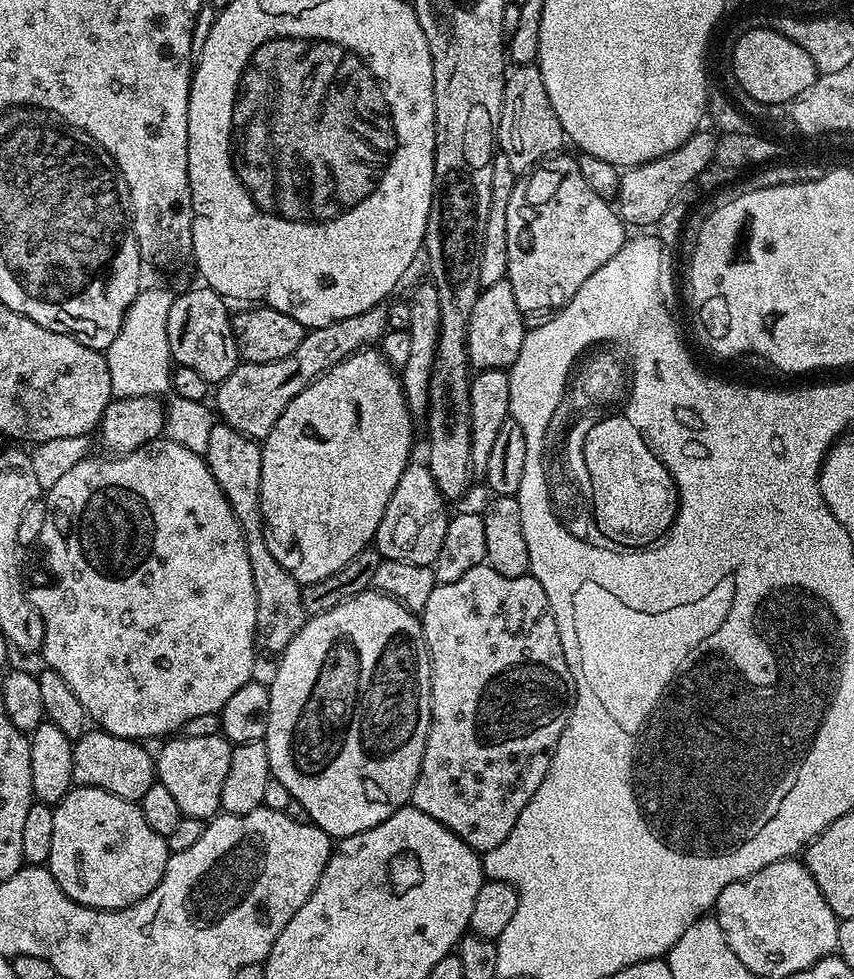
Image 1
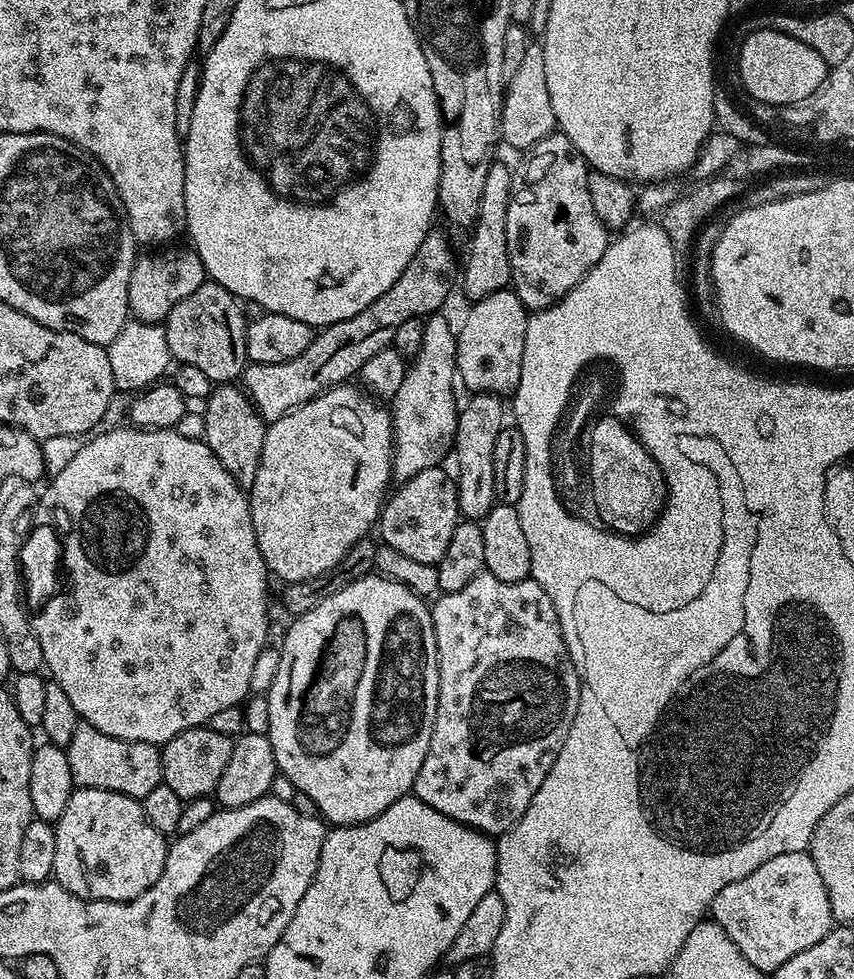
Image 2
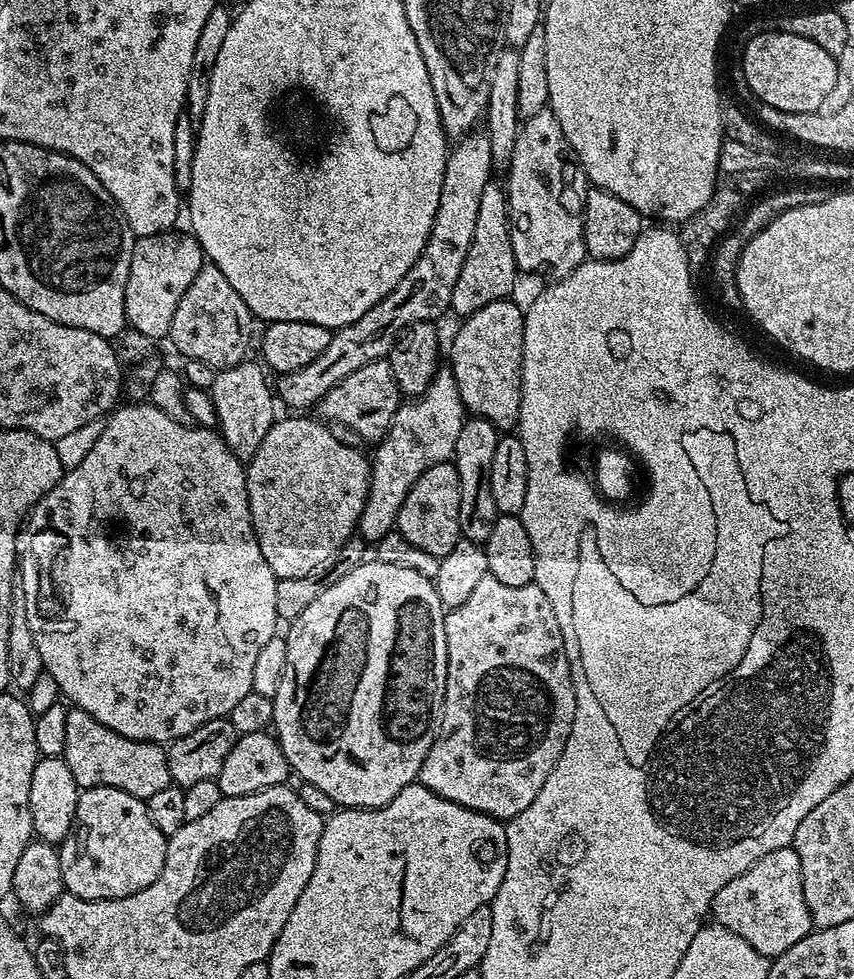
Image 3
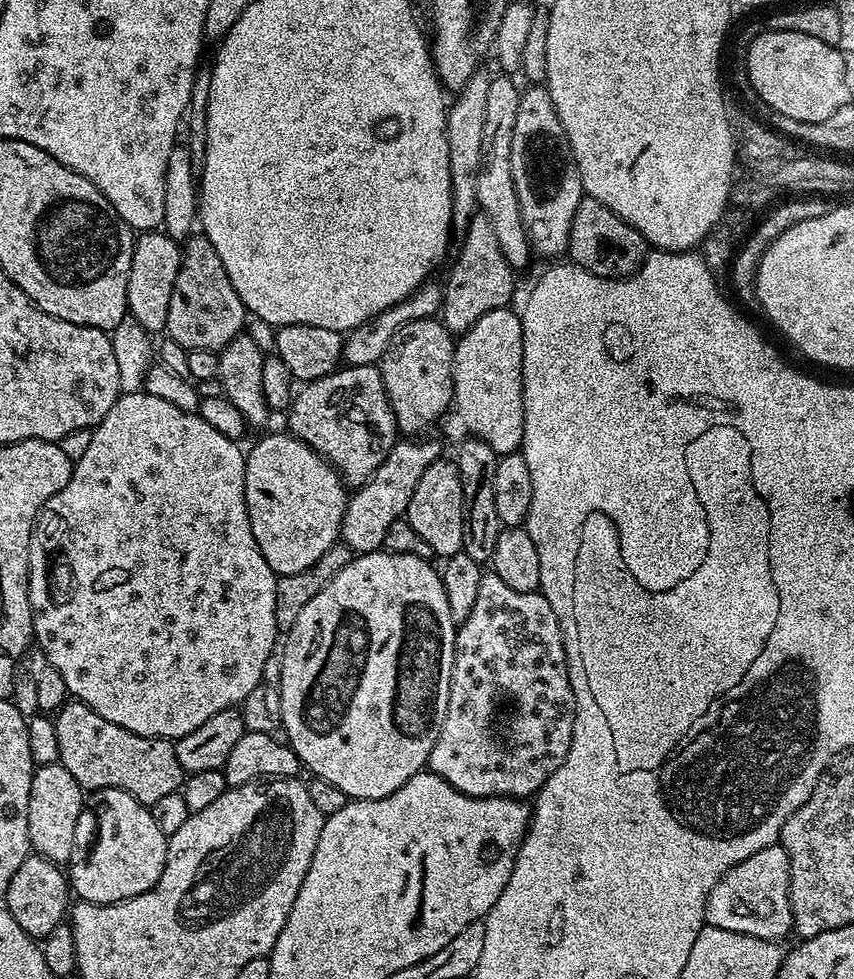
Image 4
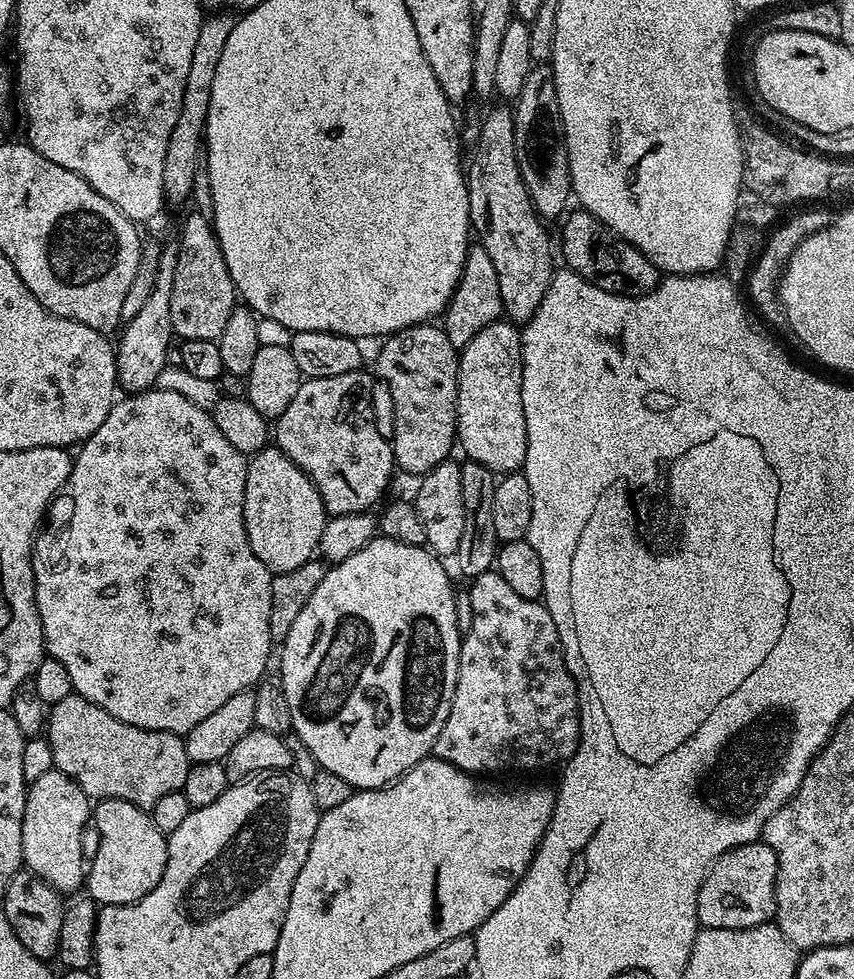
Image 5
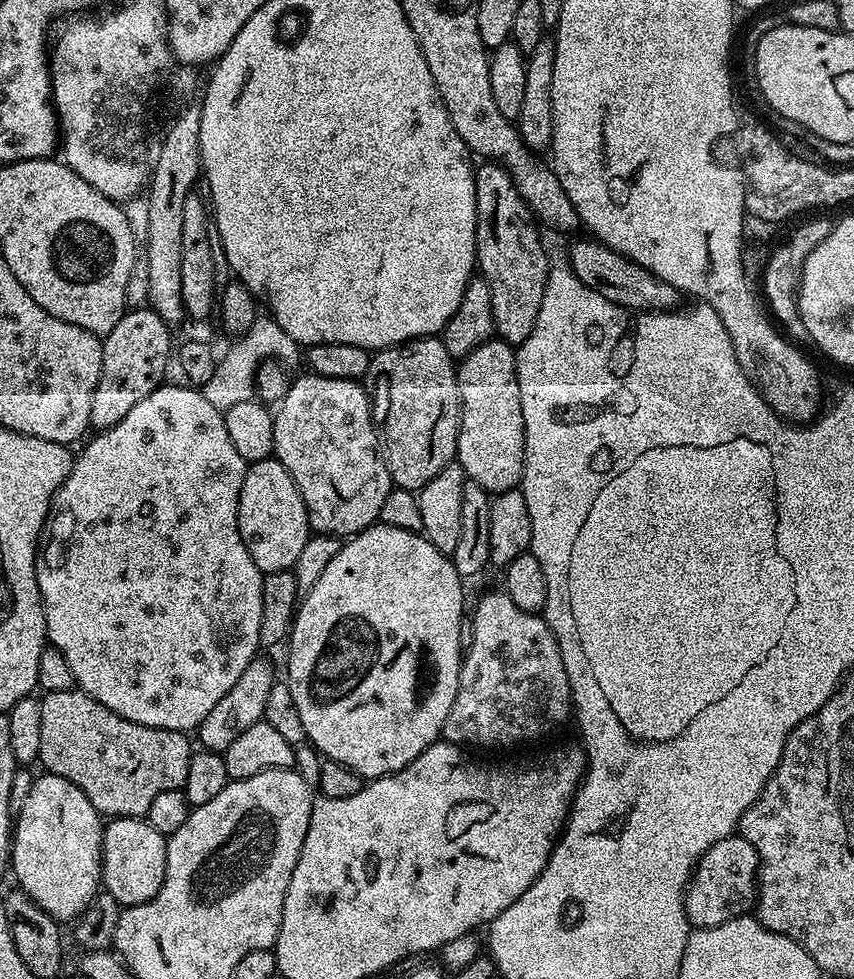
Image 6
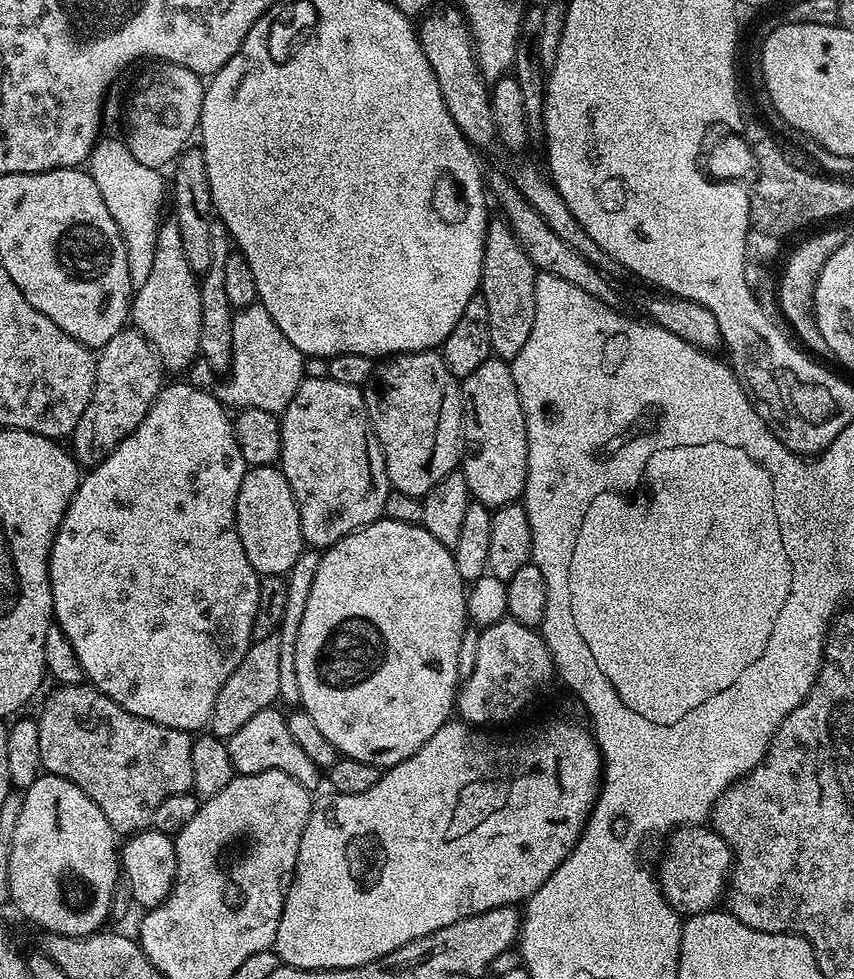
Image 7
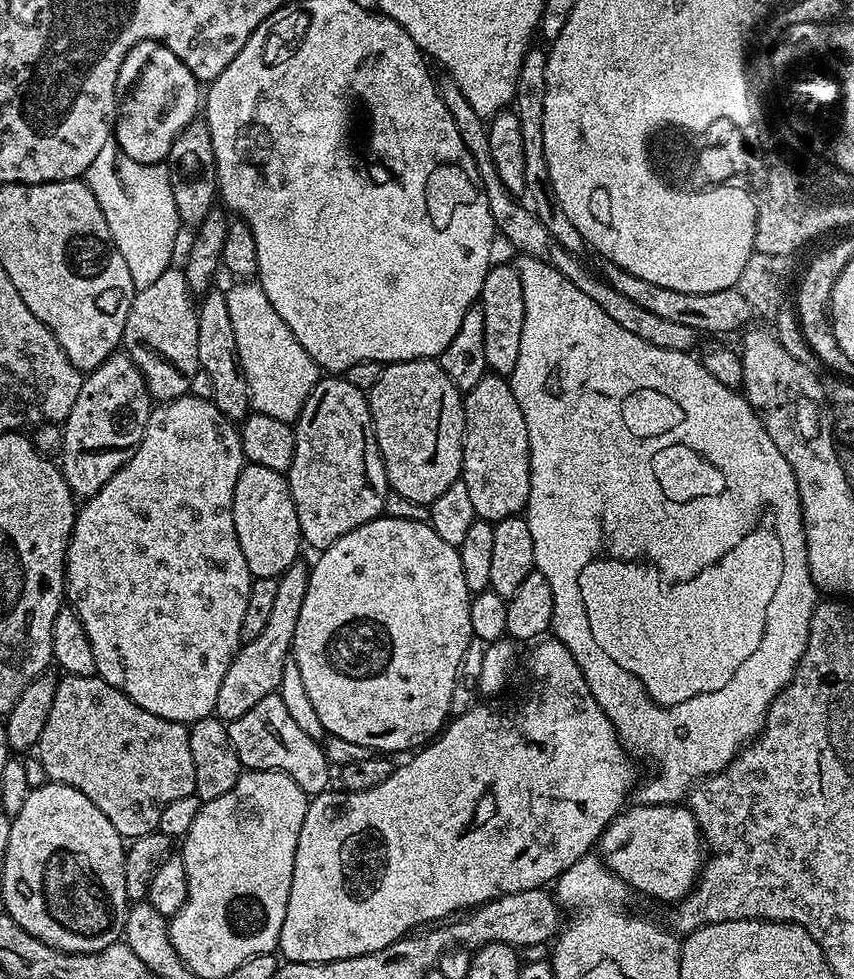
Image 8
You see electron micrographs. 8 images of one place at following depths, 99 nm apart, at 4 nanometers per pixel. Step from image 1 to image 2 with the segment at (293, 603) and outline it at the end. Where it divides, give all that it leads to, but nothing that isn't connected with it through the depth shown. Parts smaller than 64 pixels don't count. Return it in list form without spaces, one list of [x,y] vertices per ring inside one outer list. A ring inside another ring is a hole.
[[[232,382],[213,387],[202,413],[205,420],[204,443],[210,446],[214,458],[226,466],[226,474],[230,474],[240,488],[252,489],[254,477],[258,475],[258,462],[262,458],[262,442],[268,429],[266,421],[248,399],[248,393]]]

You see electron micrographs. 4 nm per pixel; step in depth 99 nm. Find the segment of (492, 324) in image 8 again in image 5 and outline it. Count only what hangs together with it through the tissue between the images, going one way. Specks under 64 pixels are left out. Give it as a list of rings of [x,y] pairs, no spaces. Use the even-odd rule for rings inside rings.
[[[500,104],[497,108],[492,108],[484,116],[484,121],[480,124],[480,141],[476,144],[476,149],[472,152],[472,161],[466,164],[466,179],[468,181],[468,223],[471,231],[474,233],[475,239],[483,245],[484,249],[490,254],[490,259],[494,261],[494,271],[498,274],[498,290],[502,290],[502,306],[504,307],[504,316],[511,323],[517,326],[523,326],[528,323],[530,318],[534,318],[534,310],[538,310],[538,306],[542,306],[542,298],[546,298],[546,290],[552,281],[554,265],[552,265],[552,252],[554,256],[554,244],[548,241],[548,232],[544,229],[545,221],[536,213],[534,202],[530,198],[530,194],[526,190],[526,182],[520,173],[518,166],[518,158],[516,157],[516,139],[514,138],[514,122],[516,117],[513,109],[508,108],[504,104]]]

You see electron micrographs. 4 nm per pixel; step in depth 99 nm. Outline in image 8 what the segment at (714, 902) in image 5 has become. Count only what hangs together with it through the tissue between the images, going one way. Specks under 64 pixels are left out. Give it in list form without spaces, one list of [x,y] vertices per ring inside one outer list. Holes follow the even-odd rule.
[[[633,803],[608,823],[598,841],[598,855],[605,868],[633,893],[678,902],[695,887],[700,875],[702,837],[694,814],[686,806]]]

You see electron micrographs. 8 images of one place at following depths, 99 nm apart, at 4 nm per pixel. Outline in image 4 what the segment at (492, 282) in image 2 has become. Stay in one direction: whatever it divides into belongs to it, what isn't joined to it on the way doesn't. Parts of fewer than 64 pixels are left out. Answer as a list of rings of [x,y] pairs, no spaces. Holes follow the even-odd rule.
[[[483,214],[473,216],[470,226],[462,233],[460,253],[452,264],[452,273],[448,281],[443,281],[444,301],[440,303],[439,319],[449,332],[463,334],[482,318],[482,314],[490,314],[490,310],[509,307],[513,302],[512,291],[516,288],[514,269],[506,262],[506,254],[502,254],[502,246],[498,246],[498,238],[494,235],[494,226],[490,226],[490,218]]]

